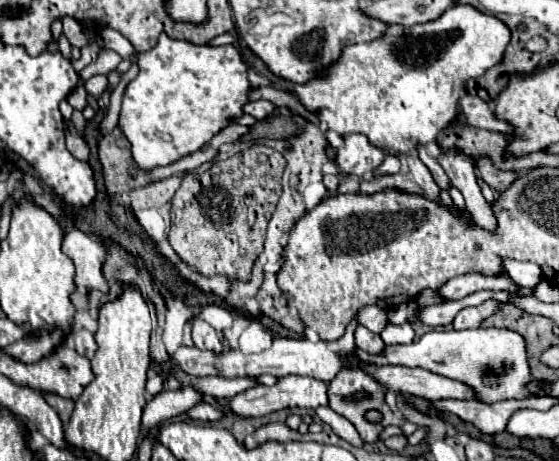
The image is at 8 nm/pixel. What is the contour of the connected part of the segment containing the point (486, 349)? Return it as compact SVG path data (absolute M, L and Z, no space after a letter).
M473 328L473 330L427 332L425 336L421 336L421 340L417 340L409 346L387 346L381 356L367 354L359 348L357 348L357 356L365 362L373 362L379 366L401 364L401 366L409 366L409 368L425 368L433 374L463 382L465 386L469 386L473 390L473 394L475 394L473 400L483 402L483 404L495 404L501 400L523 400L523 398L535 396L533 392L527 390L527 382L531 382L531 370L529 370L525 340L517 332L505 330L505 328L501 328L501 330L497 330L497 328Z

